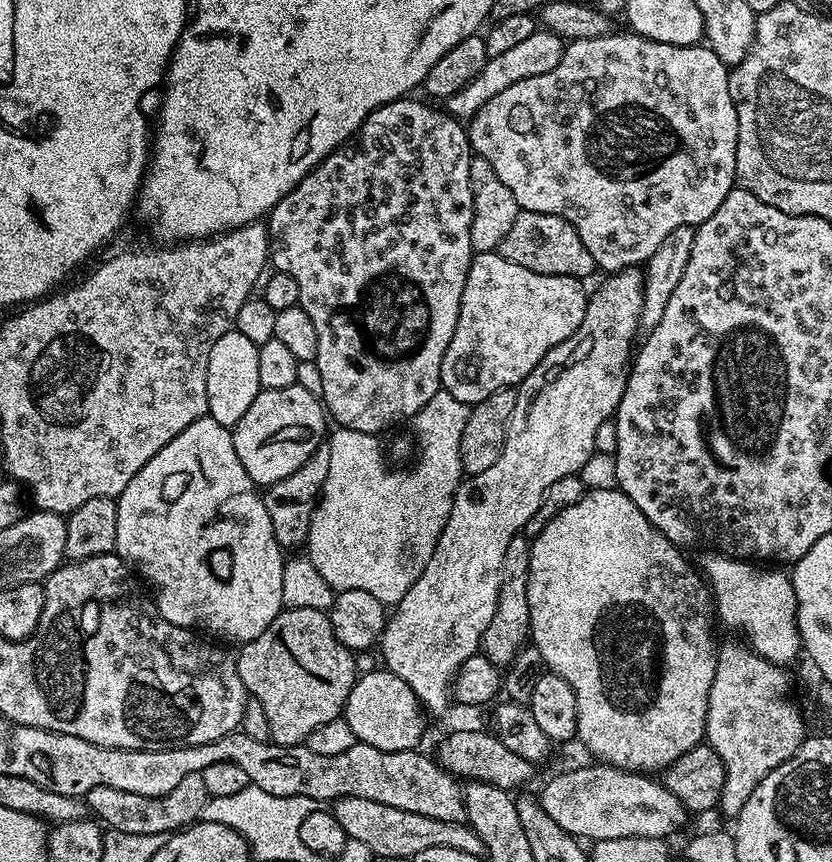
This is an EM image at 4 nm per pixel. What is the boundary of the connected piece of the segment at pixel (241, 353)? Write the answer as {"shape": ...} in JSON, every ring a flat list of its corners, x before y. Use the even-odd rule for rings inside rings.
{"shape":[[235,330,222,334,210,350,206,366,206,398,208,415,214,418,223,428,229,430,250,410,250,402,262,391,258,382,258,346,246,338,246,334]]}

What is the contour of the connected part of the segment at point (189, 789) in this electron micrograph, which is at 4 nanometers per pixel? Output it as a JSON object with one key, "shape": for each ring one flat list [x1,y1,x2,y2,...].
{"shape":[[195,772,182,778,182,782,178,782,170,794,161,796,130,794,130,790,114,790,114,786,105,784,94,786,94,790,90,790,86,797,86,808,101,825,122,830,126,834,171,834,197,823,208,797,206,782,202,782,200,774]]}

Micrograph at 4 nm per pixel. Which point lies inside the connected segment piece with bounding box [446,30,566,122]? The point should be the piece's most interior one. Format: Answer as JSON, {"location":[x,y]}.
{"location":[538,54]}

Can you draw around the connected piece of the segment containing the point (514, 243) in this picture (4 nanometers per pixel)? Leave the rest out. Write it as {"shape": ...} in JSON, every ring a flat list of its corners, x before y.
{"shape":[[521,210,518,218,514,218,514,226,510,226,506,238,502,238,498,251,510,262,526,266,526,270,534,270,538,274,585,278,597,271,594,258,590,258,582,238,578,238,578,230,554,214]]}

